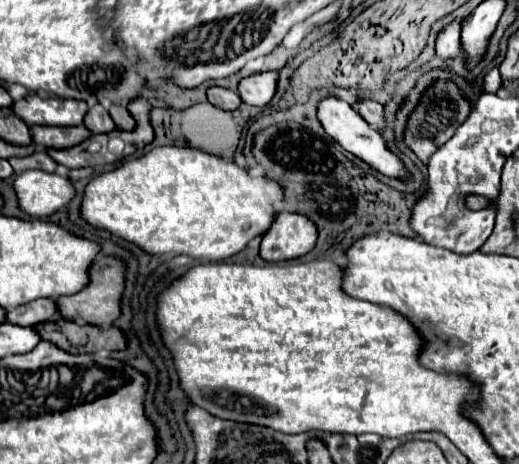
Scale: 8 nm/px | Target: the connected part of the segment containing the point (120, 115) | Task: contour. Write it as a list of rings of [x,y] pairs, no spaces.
[[[112,105],[112,107],[110,107],[110,117],[114,119],[116,129],[120,129],[120,131],[130,131],[130,129],[136,125],[136,121],[132,119],[132,115],[128,113],[126,107]]]

